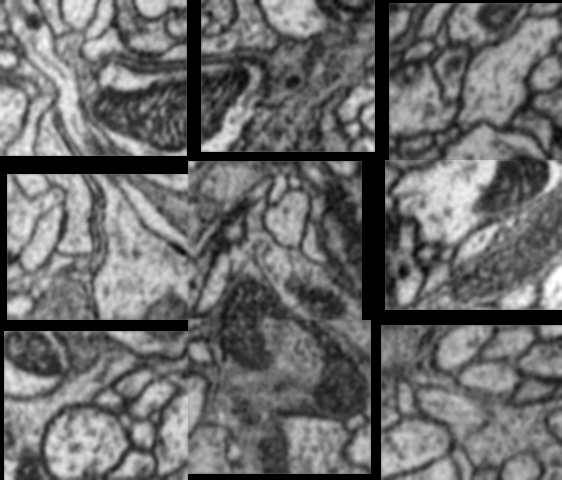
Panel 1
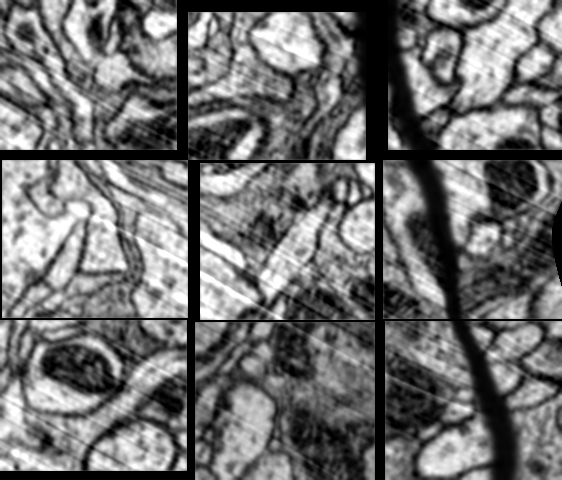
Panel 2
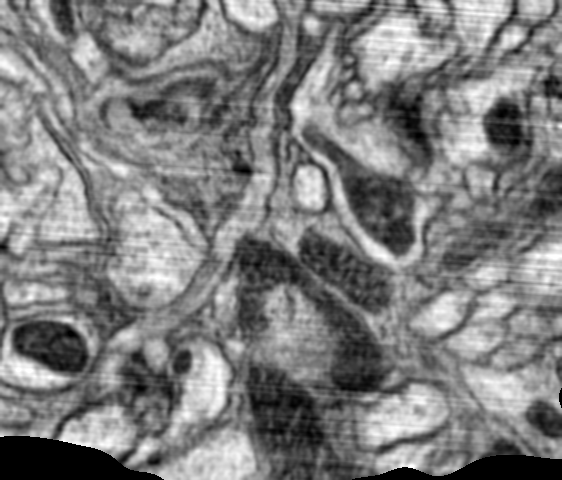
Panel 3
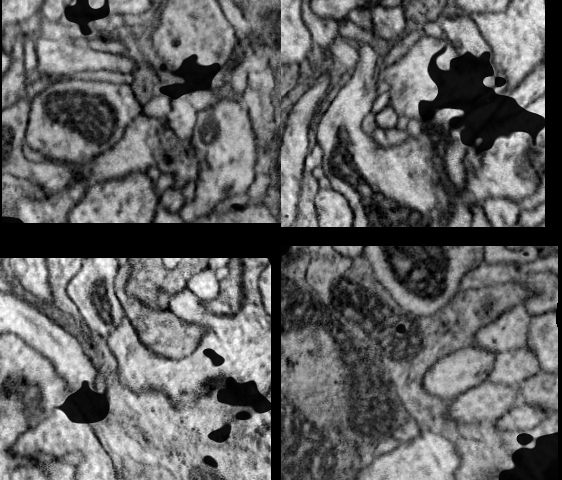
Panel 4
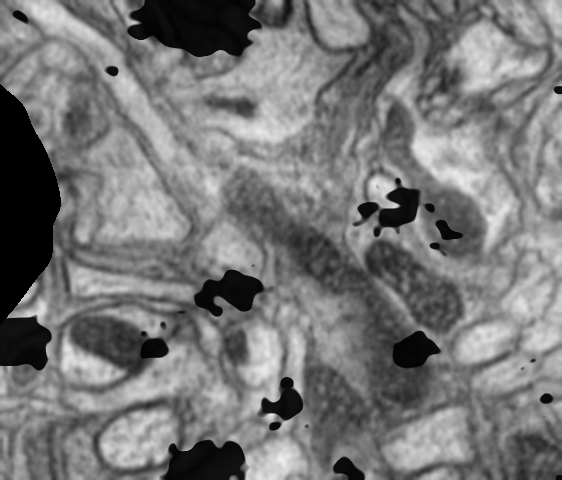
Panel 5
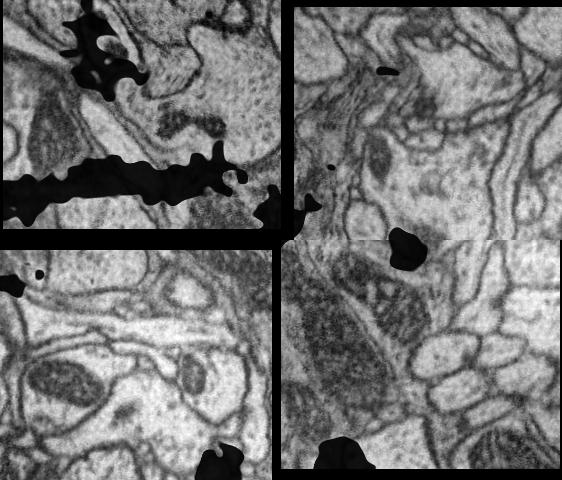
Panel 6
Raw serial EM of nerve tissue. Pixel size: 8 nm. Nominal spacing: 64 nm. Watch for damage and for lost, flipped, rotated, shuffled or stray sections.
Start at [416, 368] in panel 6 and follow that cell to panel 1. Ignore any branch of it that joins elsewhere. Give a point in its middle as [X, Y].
[459, 347]

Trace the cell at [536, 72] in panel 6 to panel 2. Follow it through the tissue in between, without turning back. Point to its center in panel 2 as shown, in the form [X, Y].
[431, 124]

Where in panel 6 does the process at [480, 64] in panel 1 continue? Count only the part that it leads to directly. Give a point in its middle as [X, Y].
[552, 19]

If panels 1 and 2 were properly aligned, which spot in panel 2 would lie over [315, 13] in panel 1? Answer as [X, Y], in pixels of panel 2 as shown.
[323, 40]

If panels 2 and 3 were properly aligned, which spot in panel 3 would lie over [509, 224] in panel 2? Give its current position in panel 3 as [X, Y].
[503, 181]

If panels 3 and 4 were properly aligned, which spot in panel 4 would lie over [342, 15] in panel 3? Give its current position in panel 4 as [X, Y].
[374, 44]

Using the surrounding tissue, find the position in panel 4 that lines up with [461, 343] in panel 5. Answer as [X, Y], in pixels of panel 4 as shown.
[425, 377]

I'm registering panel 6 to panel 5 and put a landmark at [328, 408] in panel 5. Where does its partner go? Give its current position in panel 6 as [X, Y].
[297, 421]

